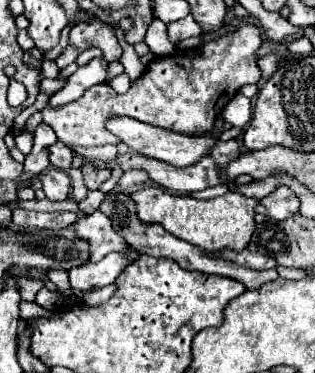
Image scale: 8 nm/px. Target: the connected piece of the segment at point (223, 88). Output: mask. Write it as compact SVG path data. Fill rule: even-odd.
M249 18L241 20L235 30L225 32L215 40L201 42L195 50L153 58L127 94L117 94L107 82L95 84L79 100L59 108L45 106L41 110L43 122L47 122L57 138L69 146L117 146L117 138L105 128L111 116L133 116L159 128L183 134L203 134L211 130L221 116L221 98L225 108L241 86L259 82L261 70L255 62L255 54L263 42L261 36L257 24Z

